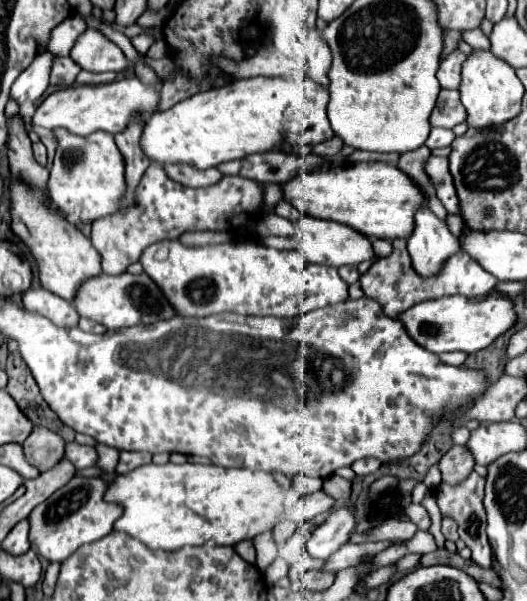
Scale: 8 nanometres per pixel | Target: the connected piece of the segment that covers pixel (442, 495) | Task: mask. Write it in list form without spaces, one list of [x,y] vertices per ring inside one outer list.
[[[473,472],[465,482],[461,482],[459,486],[449,486],[449,484],[439,484],[437,486],[437,504],[441,508],[443,514],[451,516],[459,522],[459,538],[467,544],[467,548],[471,548],[471,560],[477,562],[483,568],[491,568],[493,566],[493,554],[491,554],[491,546],[487,542],[487,534],[485,534],[485,508],[483,508],[483,488],[485,488],[485,478],[479,476],[477,472]]]

